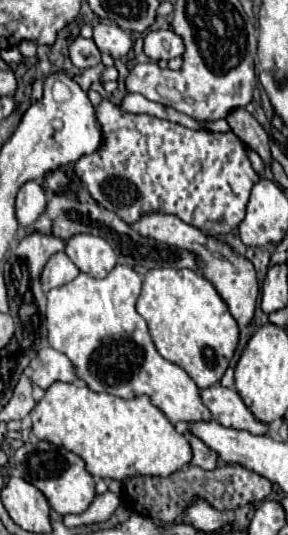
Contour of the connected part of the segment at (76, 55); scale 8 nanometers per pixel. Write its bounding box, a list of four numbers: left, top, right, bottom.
[70,37,100,71]

